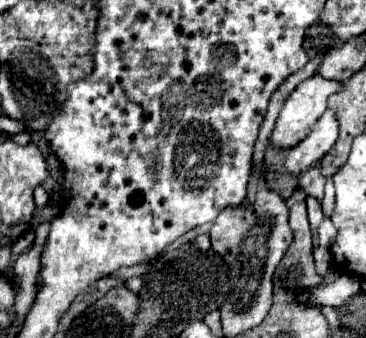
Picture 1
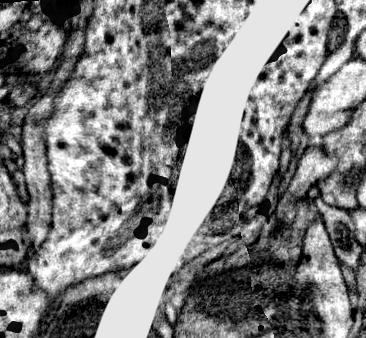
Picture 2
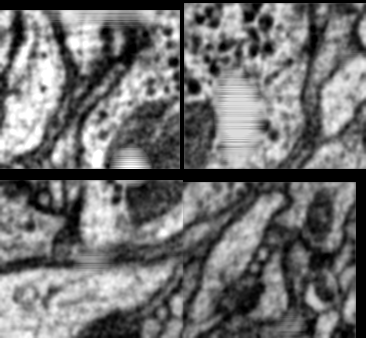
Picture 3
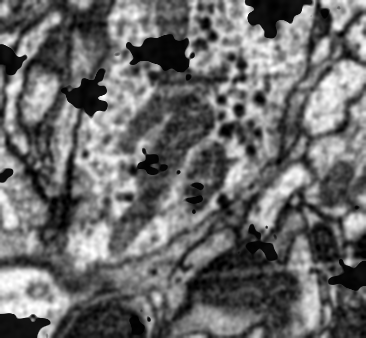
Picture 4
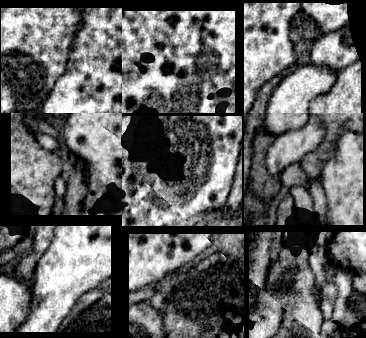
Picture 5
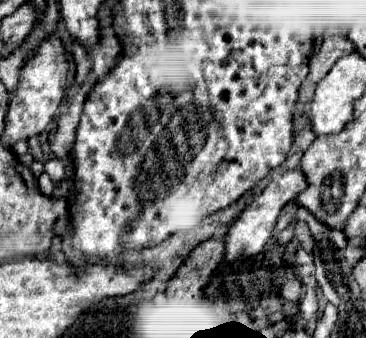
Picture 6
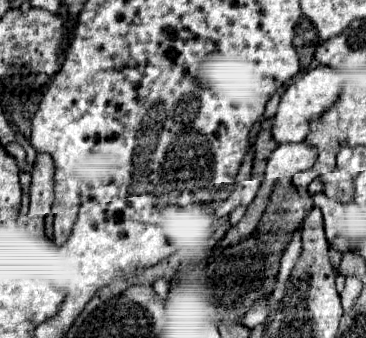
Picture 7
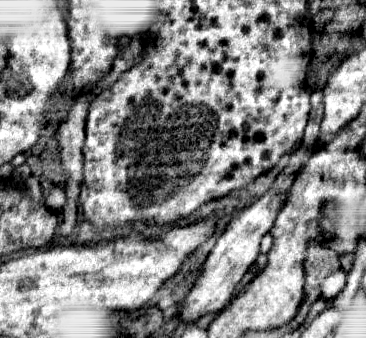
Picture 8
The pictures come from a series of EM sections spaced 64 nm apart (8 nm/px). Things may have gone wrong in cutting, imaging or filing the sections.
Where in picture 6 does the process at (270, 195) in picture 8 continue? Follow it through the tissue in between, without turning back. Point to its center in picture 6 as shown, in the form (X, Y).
(250, 234)

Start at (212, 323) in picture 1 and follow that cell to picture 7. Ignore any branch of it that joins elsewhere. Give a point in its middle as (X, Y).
(235, 335)

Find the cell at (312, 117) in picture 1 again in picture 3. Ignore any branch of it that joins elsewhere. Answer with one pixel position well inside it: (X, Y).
(358, 77)

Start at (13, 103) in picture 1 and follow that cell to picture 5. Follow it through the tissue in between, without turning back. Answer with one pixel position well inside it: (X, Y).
(31, 44)

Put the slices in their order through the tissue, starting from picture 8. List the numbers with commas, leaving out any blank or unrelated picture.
8, 3, 6, 4, 2, 7, 5, 1

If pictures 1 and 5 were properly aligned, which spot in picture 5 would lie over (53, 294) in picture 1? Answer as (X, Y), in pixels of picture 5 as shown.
(51, 295)

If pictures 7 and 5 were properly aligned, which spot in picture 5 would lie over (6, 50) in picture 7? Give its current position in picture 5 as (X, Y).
(10, 47)

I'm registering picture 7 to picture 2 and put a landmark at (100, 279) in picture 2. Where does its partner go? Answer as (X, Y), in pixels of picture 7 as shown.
(129, 276)

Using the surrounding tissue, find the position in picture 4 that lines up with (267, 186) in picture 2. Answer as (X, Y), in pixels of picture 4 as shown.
(245, 184)

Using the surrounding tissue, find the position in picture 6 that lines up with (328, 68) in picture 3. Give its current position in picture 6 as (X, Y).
(328, 66)

